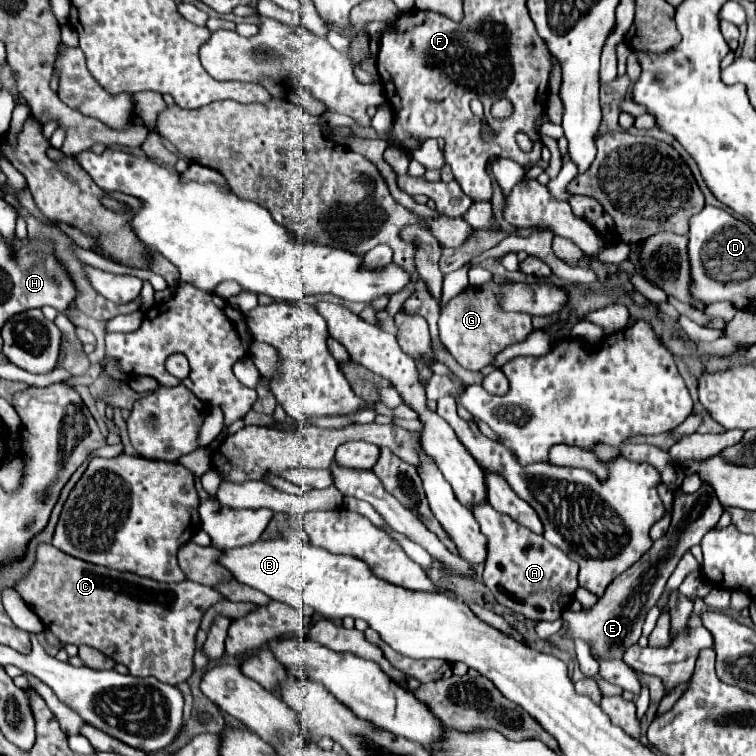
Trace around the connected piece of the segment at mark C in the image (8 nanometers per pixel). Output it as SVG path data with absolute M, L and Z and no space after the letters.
M38 544L36 560L28 574L16 582L16 590L44 626L58 636L61 642L92 646L116 662L128 666L132 676L145 678L152 675L161 682L172 685L185 682L194 671L195 637L204 612L226 600L218 590L210 586L188 580L164 584L130 572L118 572L106 566L78 560L74 556L66 556L52 544Z

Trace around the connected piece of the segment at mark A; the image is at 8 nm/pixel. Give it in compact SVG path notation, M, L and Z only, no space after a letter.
M488 502L476 506L474 518L478 520L482 534L488 538L488 560L482 576L494 598L502 606L524 614L530 620L560 620L578 588L578 566L544 540L544 536L538 536L510 516L496 512Z

